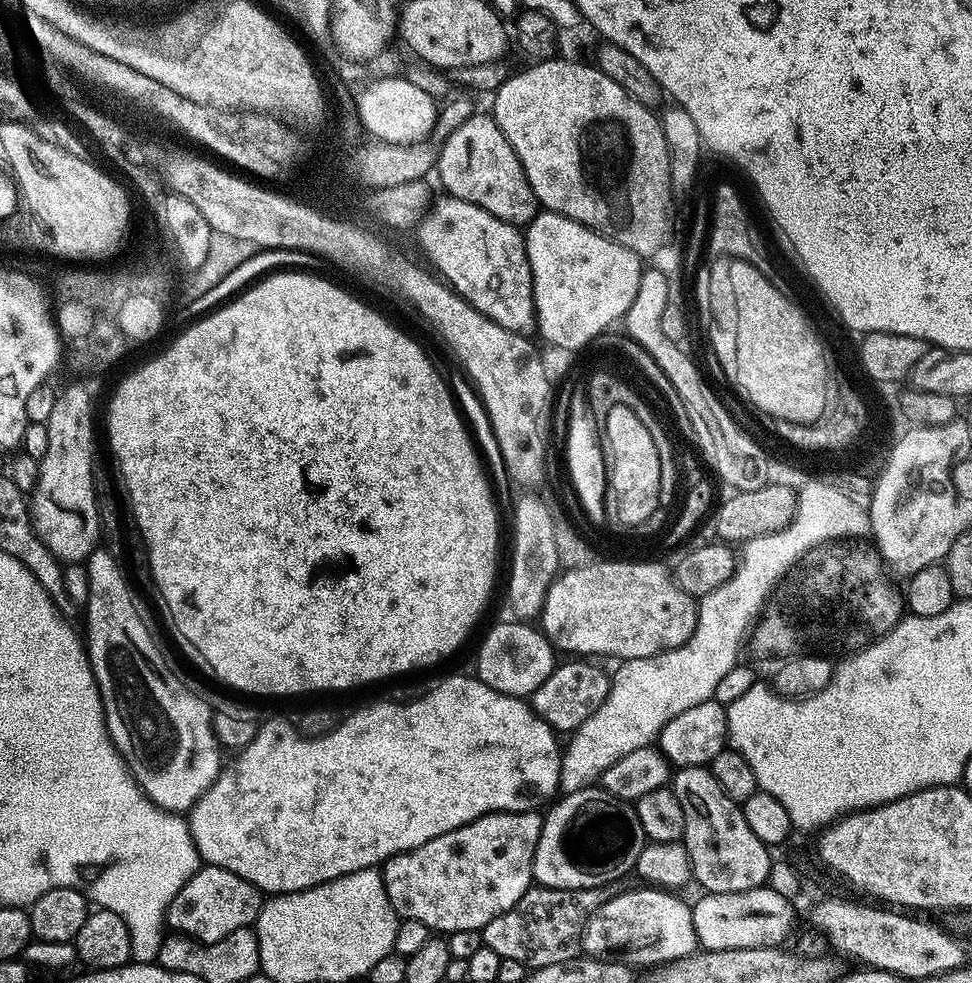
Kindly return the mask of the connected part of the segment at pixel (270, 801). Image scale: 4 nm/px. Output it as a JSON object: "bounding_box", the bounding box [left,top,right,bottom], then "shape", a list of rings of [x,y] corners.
{"bounding_box":[186,674,562,894],"shape":[[[451,674],[441,682],[437,688],[429,690],[425,696],[420,696],[417,700],[412,700],[409,704],[395,704],[392,700],[380,700],[377,704],[368,704],[365,708],[360,708],[357,712],[352,712],[348,717],[341,719],[334,730],[330,730],[324,736],[309,736],[300,731],[295,723],[292,724],[288,720],[264,720],[260,725],[260,729],[254,734],[254,738],[247,744],[246,747],[239,749],[235,753],[236,761],[232,765],[221,767],[221,770],[216,775],[216,780],[199,797],[196,803],[192,805],[190,811],[187,813],[186,819],[188,821],[188,829],[192,831],[192,840],[196,844],[196,848],[200,851],[200,859],[205,865],[213,864],[219,868],[230,870],[234,874],[238,874],[238,878],[246,878],[246,882],[253,884],[255,888],[259,888],[261,893],[264,894],[279,894],[281,892],[301,892],[307,888],[313,888],[319,884],[330,882],[334,878],[342,878],[351,872],[357,872],[363,868],[376,868],[383,865],[385,860],[392,856],[397,856],[400,852],[409,852],[418,846],[422,846],[426,842],[430,842],[430,838],[438,838],[438,834],[446,834],[450,830],[454,830],[463,824],[469,824],[471,820],[478,819],[479,816],[485,816],[488,812],[505,811],[527,811],[529,806],[536,806],[539,800],[544,800],[553,791],[554,793],[560,787],[560,757],[562,755],[561,749],[556,748],[557,733],[549,728],[545,720],[541,720],[531,707],[521,697],[507,696],[498,690],[494,690],[490,686],[486,686],[477,677],[462,677],[457,674]]]}

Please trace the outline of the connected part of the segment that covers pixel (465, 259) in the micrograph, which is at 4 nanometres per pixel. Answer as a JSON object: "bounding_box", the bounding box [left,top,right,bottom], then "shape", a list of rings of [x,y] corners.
{"bounding_box":[418,198,538,333],"shape":[[[444,198],[444,201],[438,204],[418,225],[420,244],[437,269],[432,268],[447,281],[452,292],[466,299],[481,314],[500,324],[508,332],[531,333],[531,328],[533,331],[538,324],[536,300],[532,297],[532,271],[521,229],[515,224],[507,224],[504,220],[494,218],[494,214],[465,200]]]}

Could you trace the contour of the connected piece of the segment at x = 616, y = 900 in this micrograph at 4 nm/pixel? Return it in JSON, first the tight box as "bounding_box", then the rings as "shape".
{"bounding_box":[583,886,697,966],"shape":[[[642,886],[634,892],[620,892],[609,895],[604,901],[604,905],[592,915],[588,923],[588,929],[584,932],[583,943],[586,945],[587,951],[592,954],[606,954],[606,946],[614,946],[614,944],[624,944],[624,942],[632,942],[634,944],[626,950],[619,959],[629,966],[635,964],[652,964],[648,966],[659,966],[670,960],[680,960],[684,956],[690,956],[697,951],[696,930],[694,928],[694,918],[692,917],[692,909],[689,901],[679,900],[668,890],[661,890],[656,886]]]}

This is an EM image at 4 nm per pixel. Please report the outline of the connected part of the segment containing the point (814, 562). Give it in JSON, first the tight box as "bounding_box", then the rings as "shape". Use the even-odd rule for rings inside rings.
{"bounding_box":[752,538,902,658],"shape":[[[856,538],[829,540],[805,552],[799,563],[783,577],[778,588],[781,596],[773,595],[764,604],[762,615],[754,624],[756,633],[752,636],[753,646],[768,656],[787,658],[796,653],[807,653],[809,650],[823,650],[825,653],[832,652],[835,648],[859,650],[868,647],[873,640],[885,636],[902,619],[902,592],[892,585],[883,556],[871,543],[864,543],[868,542],[861,542]],[[809,595],[812,601],[824,604],[809,604],[806,600],[799,600]]]}

